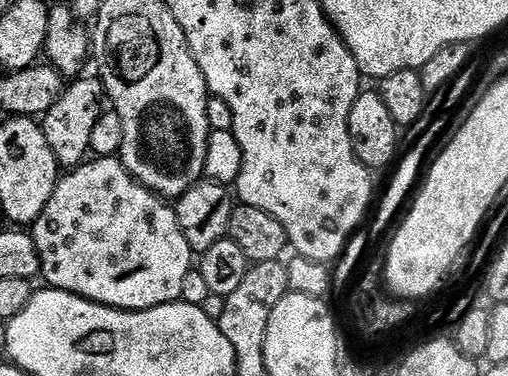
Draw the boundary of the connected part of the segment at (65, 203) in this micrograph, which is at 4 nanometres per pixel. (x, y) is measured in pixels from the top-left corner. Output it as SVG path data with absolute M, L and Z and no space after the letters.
M115 156L92 160L96 161L88 161L69 177L57 180L50 203L31 230L40 252L42 277L48 280L45 282L53 289L65 289L111 309L149 309L181 300L182 279L194 268L194 250L186 235L182 235L175 208L137 181L123 160Z

